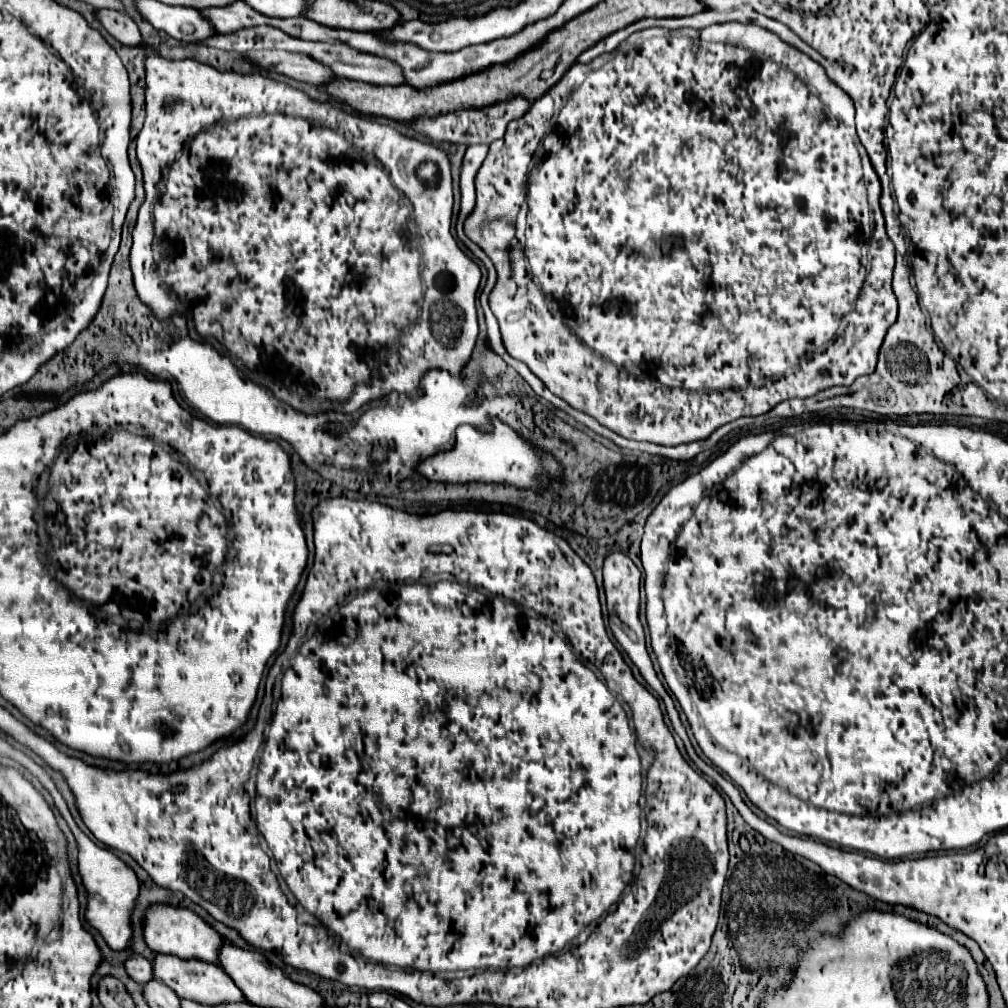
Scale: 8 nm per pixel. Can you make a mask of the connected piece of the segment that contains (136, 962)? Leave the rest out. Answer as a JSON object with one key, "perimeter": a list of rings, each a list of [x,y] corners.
{"perimeter":[[[131,955],[125,961],[125,969],[127,969],[127,975],[137,983],[147,983],[149,979],[153,979],[151,961],[147,961],[143,955]]]}

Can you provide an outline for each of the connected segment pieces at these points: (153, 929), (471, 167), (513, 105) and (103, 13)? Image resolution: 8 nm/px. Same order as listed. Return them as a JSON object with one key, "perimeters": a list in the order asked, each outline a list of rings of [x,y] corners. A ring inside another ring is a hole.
{"perimeters":[[[[151,903],[143,917],[143,939],[155,953],[177,955],[181,959],[203,959],[217,963],[217,949],[221,947],[221,935],[209,927],[197,913],[185,907],[173,907],[165,903]]],[[[471,145],[471,147],[465,151],[463,165],[461,165],[461,175],[459,175],[461,193],[475,193],[473,179],[475,179],[477,171],[479,171],[483,159],[486,158],[488,150],[488,145]]],[[[513,97],[507,101],[509,101],[509,117],[513,117],[513,119],[519,119],[531,107],[531,101],[525,97]]],[[[97,9],[95,11],[95,19],[121,43],[125,45],[143,45],[141,41],[141,33],[137,29],[137,25],[133,23],[133,19],[121,11],[113,11],[113,9]]]]}

